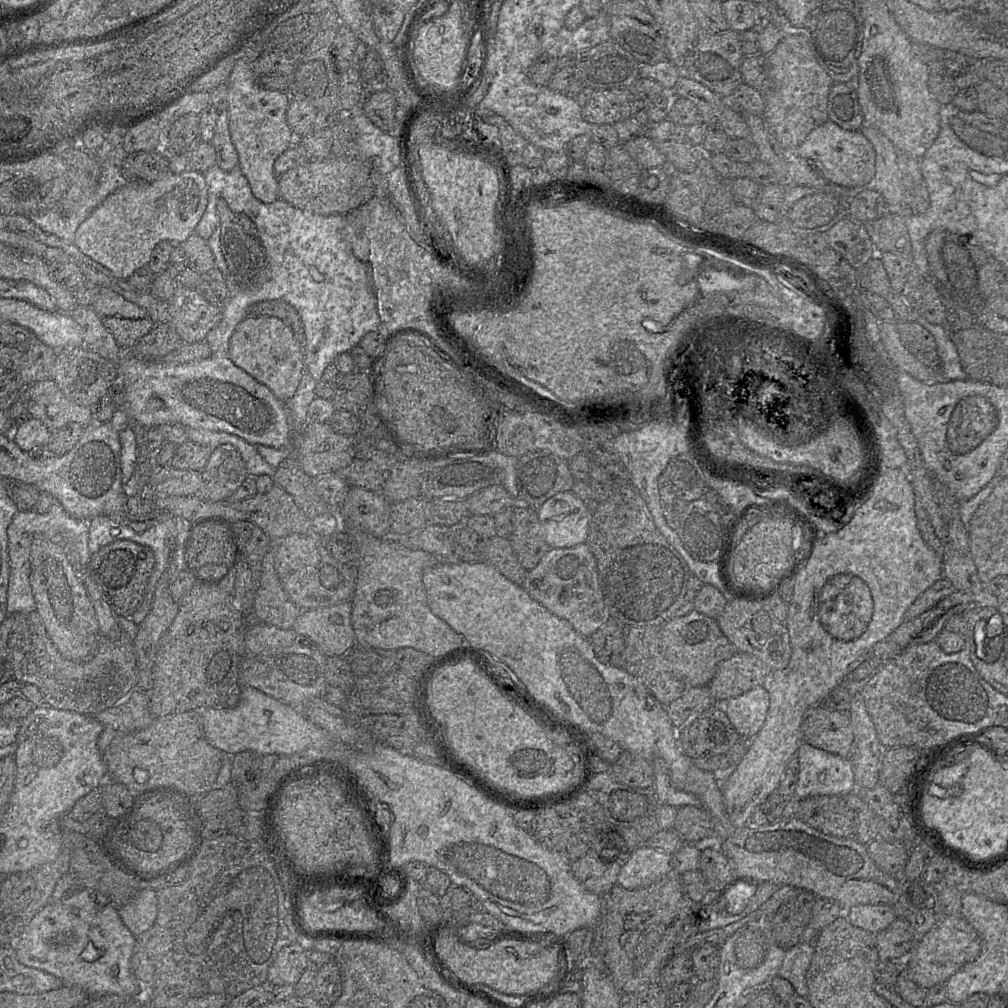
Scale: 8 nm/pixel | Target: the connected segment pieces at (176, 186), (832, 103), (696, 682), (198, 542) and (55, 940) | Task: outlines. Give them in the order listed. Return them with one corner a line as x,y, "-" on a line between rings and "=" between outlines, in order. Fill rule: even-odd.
195,170
169,173
151,183
128,183
110,194
79,225
74,244
115,277
127,280
137,269
147,266
159,242
183,244
194,233
207,202
205,177
=
834,83
828,96
828,120
847,131
863,127
863,113
857,91
844,83
=
695,609
685,616
672,618
664,623
659,630
659,642
662,653
672,665
675,674
688,687
708,685
719,663
737,652
721,631
716,619
=
216,522
198,525
188,540
186,558
200,580
219,584
235,560
228,527
=
80,889
65,900
46,904
24,928
15,952
22,965
59,978
65,987
80,987
91,996
115,994
132,998
139,987
131,969
135,945
135,936
121,921
118,909
109,903
100,904
100,897
94,891

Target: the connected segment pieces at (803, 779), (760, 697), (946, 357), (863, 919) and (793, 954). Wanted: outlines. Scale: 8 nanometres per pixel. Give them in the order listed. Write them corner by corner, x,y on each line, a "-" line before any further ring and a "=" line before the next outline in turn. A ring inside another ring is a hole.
803,742
796,757
799,763
794,799
812,796
846,796
856,791
853,767
849,759
=
758,685
727,700
724,711
739,737
750,741
763,727
769,704
768,691
763,685
=
919,317
917,322
927,329
936,341
940,359
940,378
942,380
966,380
957,348
947,335
944,325
936,325
928,322
924,317
=
865,904
845,910
849,922
863,930
877,934
897,919
892,905
=
799,942
785,951
784,959
779,970
779,976
788,980
795,994
807,998
808,987
806,973
814,953
814,943

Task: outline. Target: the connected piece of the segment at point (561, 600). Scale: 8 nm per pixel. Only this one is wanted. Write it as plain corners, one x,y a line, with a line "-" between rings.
585,542
571,548
550,548
538,565
527,571
521,587
550,612
569,621
585,637
590,637
610,618
599,586
597,563

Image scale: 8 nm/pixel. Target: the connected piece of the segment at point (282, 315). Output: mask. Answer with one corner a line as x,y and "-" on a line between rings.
282,300
261,301
250,306
250,315
274,316
288,324
299,346
303,349
305,358
306,339
303,322
293,306

